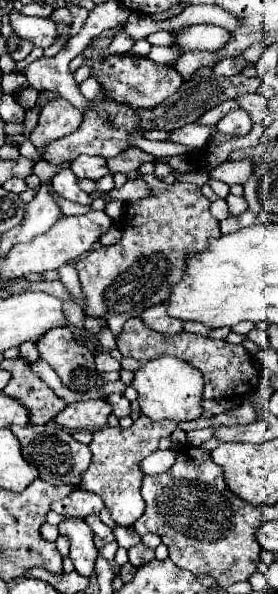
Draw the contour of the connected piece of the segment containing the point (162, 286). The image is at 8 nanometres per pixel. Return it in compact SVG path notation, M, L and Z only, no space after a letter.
M136 176L142 178L150 190L152 196L146 196L142 200L128 202L126 206L126 228L122 234L122 240L112 246L100 246L96 250L86 252L80 260L76 260L76 270L80 276L80 286L86 296L84 312L90 318L102 318L108 322L114 336L122 332L124 322L128 322L132 316L140 316L150 306L162 304L170 296L170 288L178 284L186 270L186 256L204 252L208 248L210 238L220 236L218 220L210 214L210 200L202 196L200 188L196 184L164 184L156 176Z

